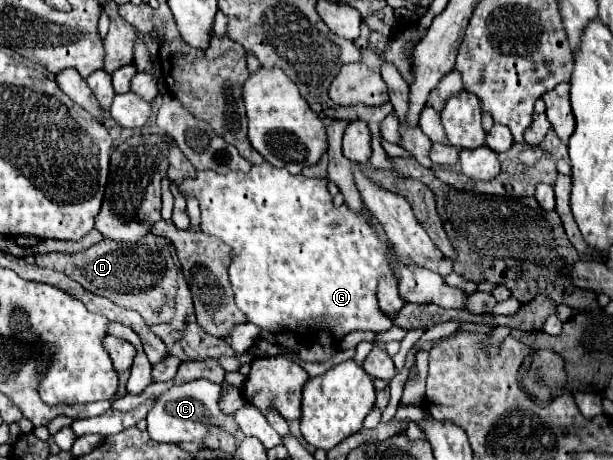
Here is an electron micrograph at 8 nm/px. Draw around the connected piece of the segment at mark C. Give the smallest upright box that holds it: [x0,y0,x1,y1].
[146,379,238,443]

